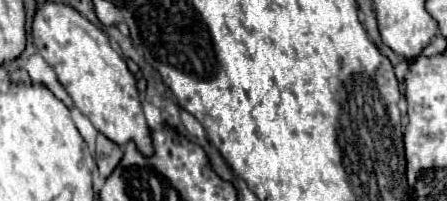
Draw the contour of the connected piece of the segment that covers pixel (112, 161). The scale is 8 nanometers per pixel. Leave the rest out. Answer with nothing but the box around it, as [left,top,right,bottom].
[94,133,122,179]

